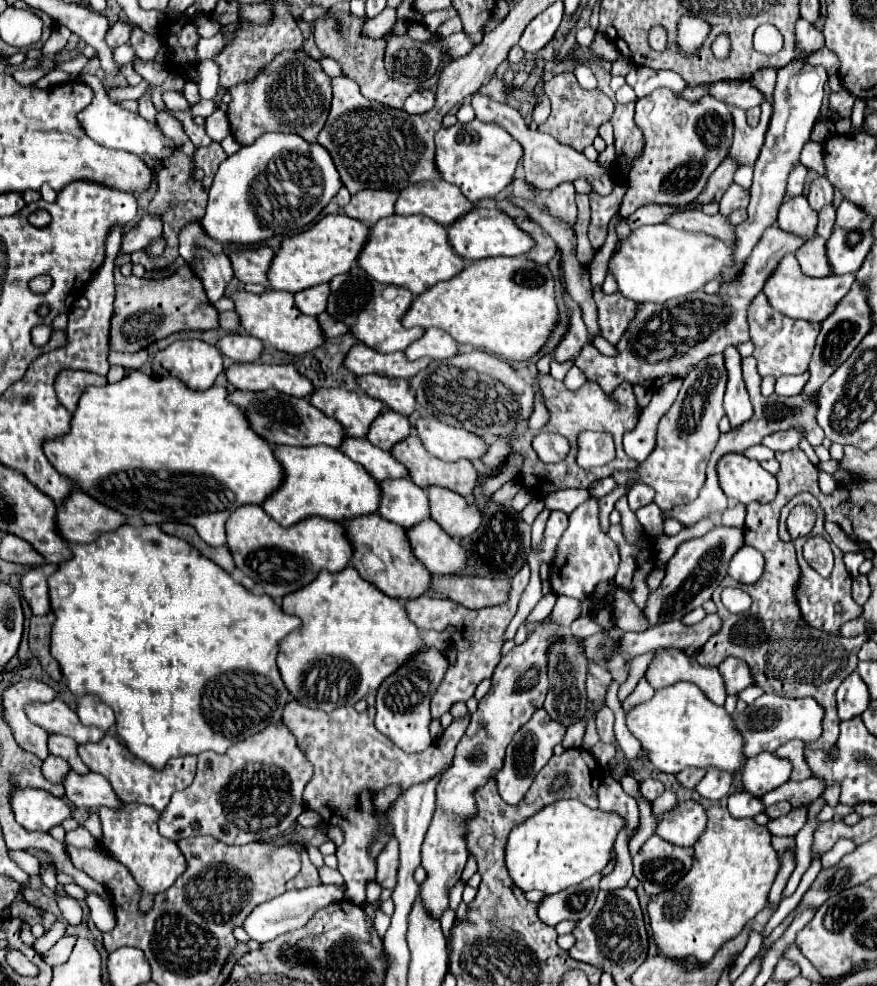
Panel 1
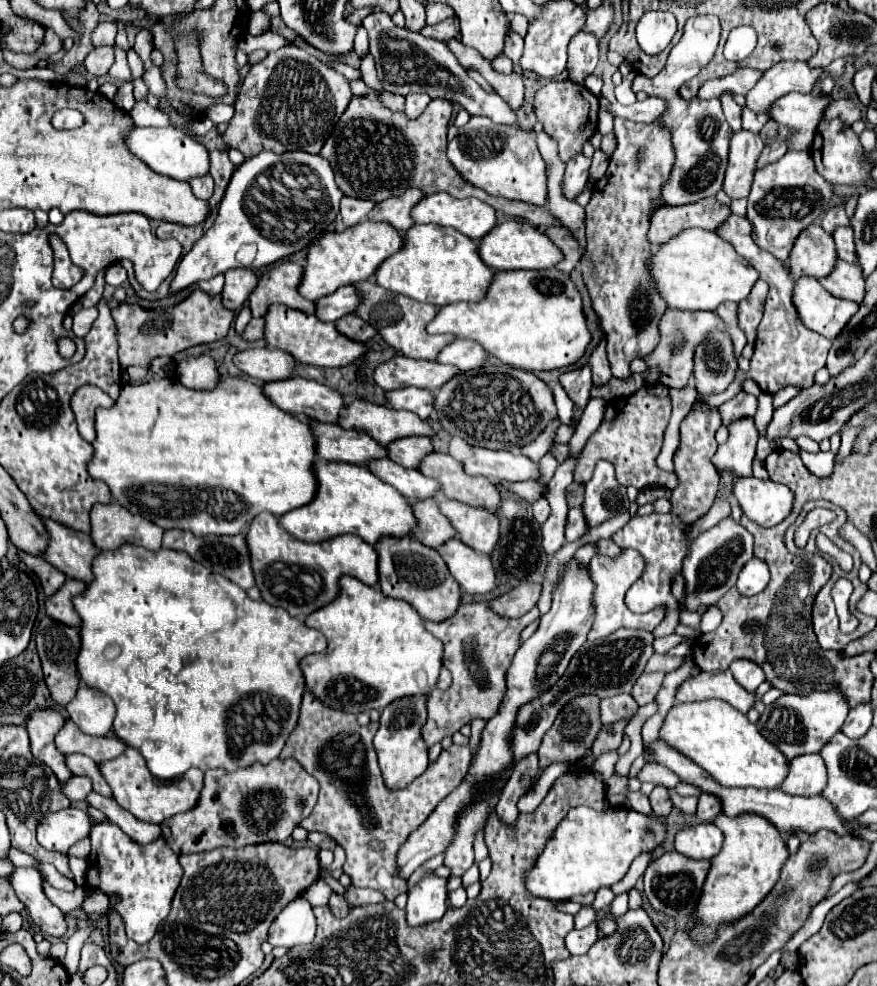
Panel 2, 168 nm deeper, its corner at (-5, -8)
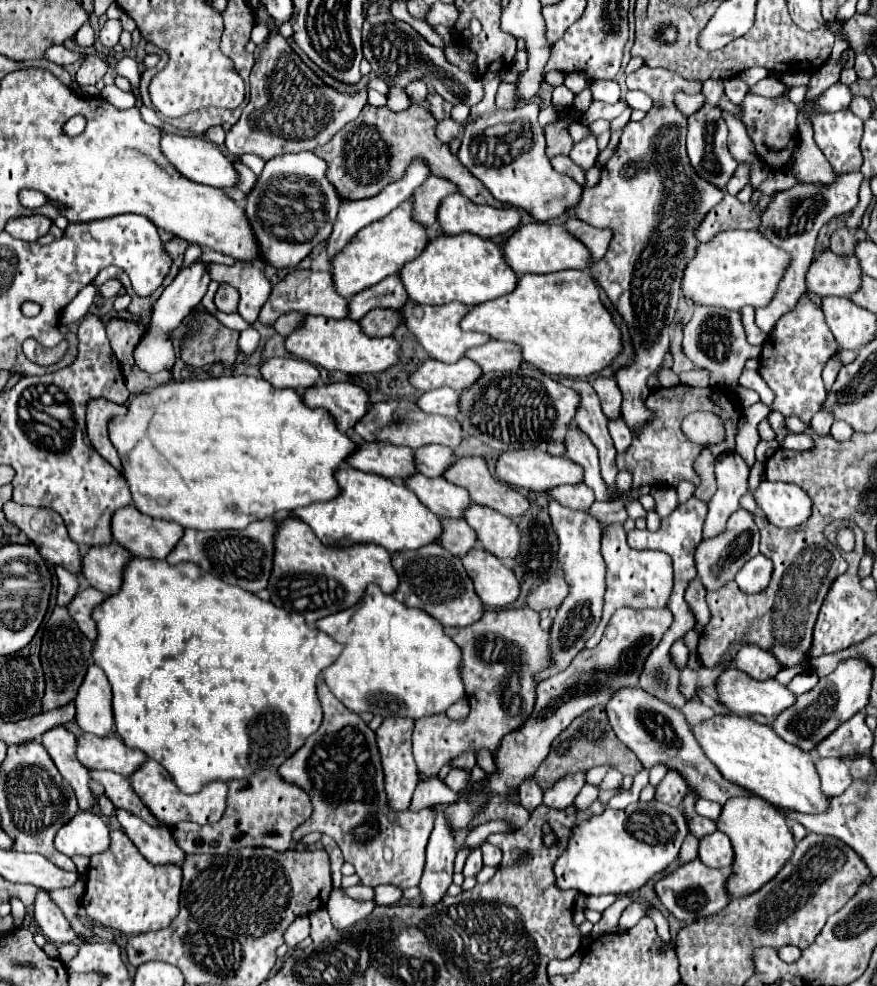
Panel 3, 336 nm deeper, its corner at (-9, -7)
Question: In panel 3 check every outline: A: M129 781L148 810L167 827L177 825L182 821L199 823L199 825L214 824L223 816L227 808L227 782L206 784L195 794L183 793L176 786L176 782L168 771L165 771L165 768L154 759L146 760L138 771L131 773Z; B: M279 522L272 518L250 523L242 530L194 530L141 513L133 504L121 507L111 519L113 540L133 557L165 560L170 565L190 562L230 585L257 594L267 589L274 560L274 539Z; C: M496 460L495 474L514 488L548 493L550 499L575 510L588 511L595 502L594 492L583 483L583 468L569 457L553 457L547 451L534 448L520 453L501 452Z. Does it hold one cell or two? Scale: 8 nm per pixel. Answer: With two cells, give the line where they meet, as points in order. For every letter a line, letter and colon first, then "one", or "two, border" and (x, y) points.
A: one
B: two, border (185, 528), (182, 531), (182, 536), (165, 559)
C: two, border (582, 483), (561, 484), (552, 488), (548, 493)

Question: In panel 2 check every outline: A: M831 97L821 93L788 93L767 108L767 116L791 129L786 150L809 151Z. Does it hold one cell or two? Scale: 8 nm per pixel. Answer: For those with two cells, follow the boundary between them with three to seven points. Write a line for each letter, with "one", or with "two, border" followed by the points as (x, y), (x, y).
A: one

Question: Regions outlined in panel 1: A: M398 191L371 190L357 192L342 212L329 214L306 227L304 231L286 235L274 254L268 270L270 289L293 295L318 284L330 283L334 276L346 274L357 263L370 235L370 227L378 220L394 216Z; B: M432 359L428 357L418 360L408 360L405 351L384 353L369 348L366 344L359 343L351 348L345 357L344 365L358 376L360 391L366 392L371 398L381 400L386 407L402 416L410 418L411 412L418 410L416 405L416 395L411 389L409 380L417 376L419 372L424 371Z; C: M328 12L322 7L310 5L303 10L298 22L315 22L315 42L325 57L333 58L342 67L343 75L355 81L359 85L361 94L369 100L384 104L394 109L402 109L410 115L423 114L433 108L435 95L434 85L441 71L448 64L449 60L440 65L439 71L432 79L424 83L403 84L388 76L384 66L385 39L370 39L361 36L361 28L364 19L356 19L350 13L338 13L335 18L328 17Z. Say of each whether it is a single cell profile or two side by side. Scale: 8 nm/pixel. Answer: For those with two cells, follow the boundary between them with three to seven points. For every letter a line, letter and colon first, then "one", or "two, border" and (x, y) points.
A: two, border (342, 211), (346, 215), (360, 219), (369, 227)
B: two, border (358, 377), (368, 373), (379, 373), (408, 380)
C: two, border (433, 89), (417, 87), (404, 100), (402, 108)

